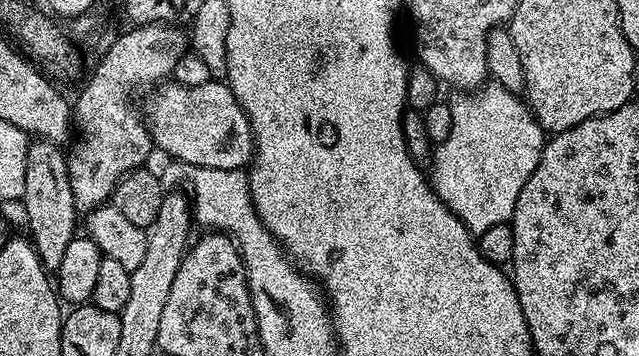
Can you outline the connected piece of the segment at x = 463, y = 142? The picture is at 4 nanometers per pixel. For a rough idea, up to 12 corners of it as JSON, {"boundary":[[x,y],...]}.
{"boundary":[[488,81],[450,103],[430,182],[473,236],[511,220],[546,133]]}

